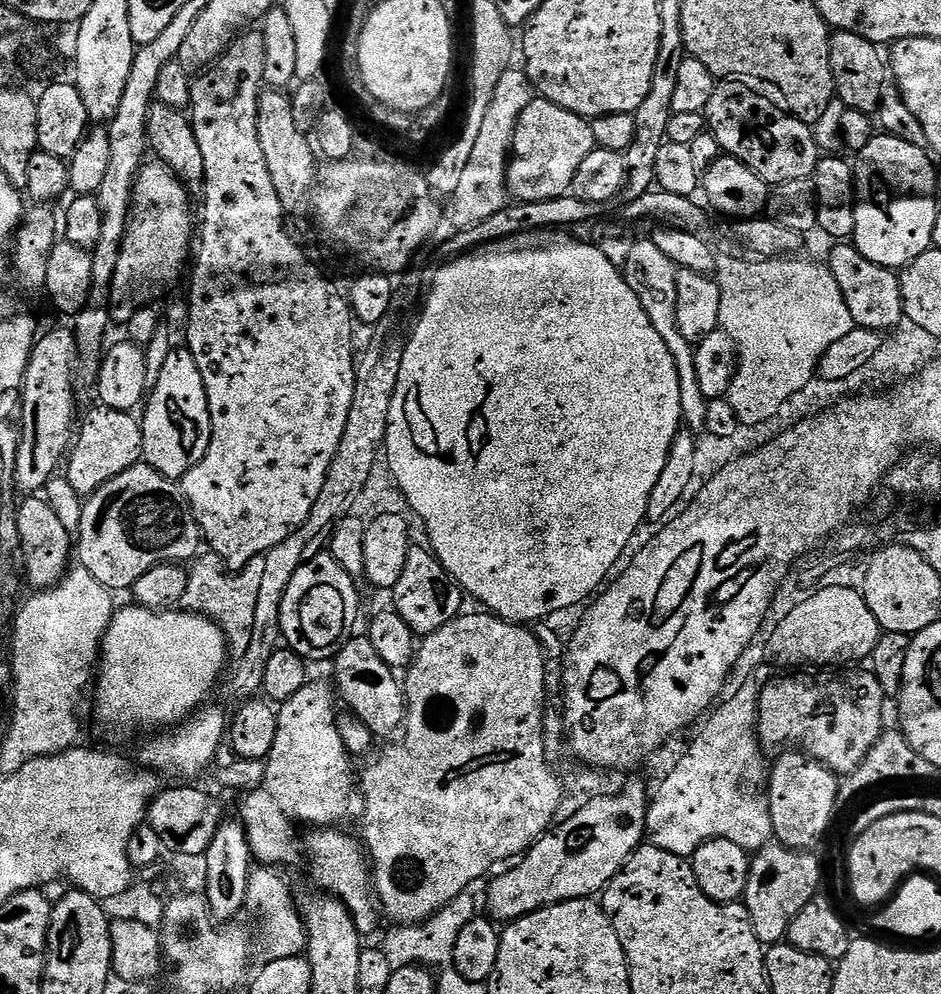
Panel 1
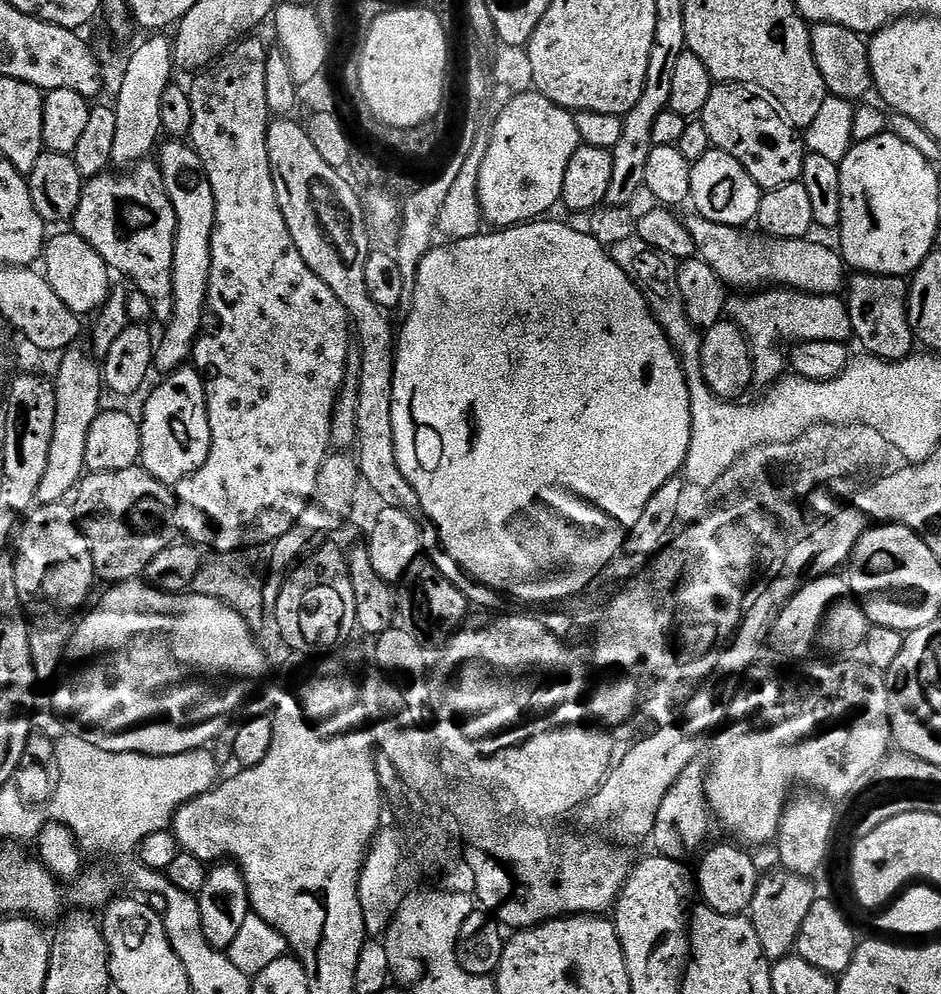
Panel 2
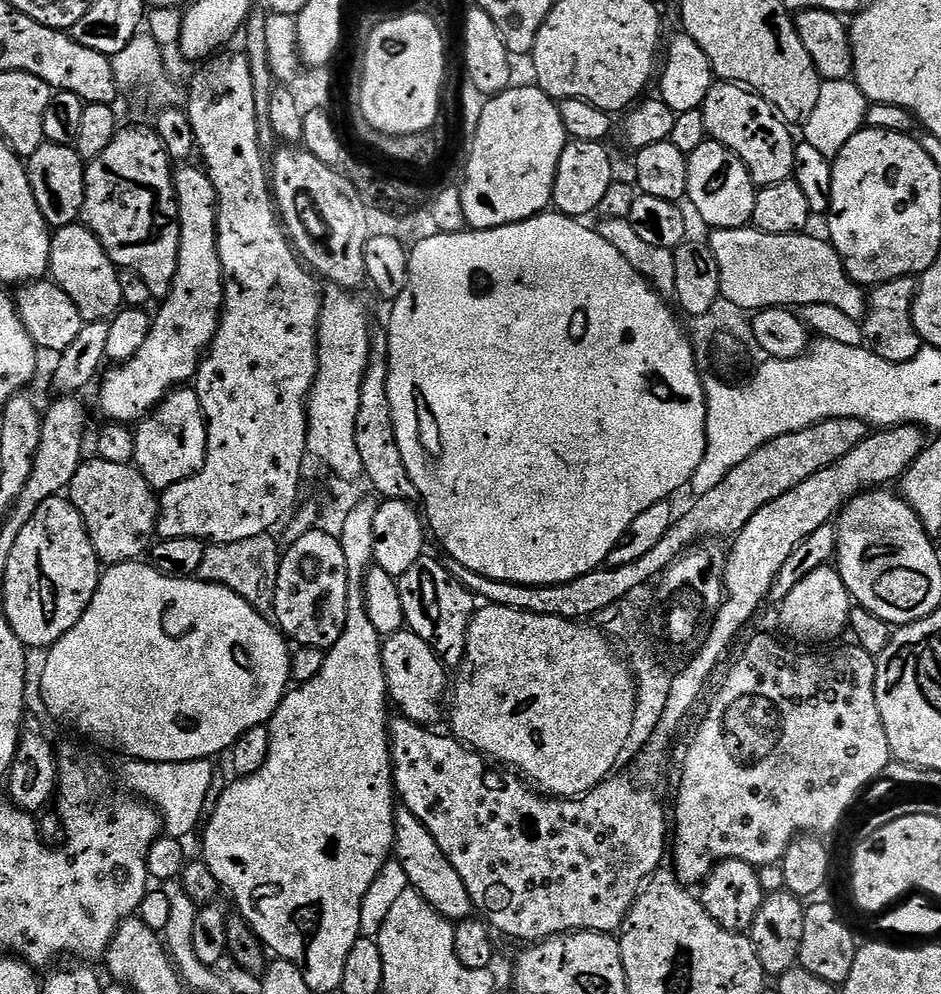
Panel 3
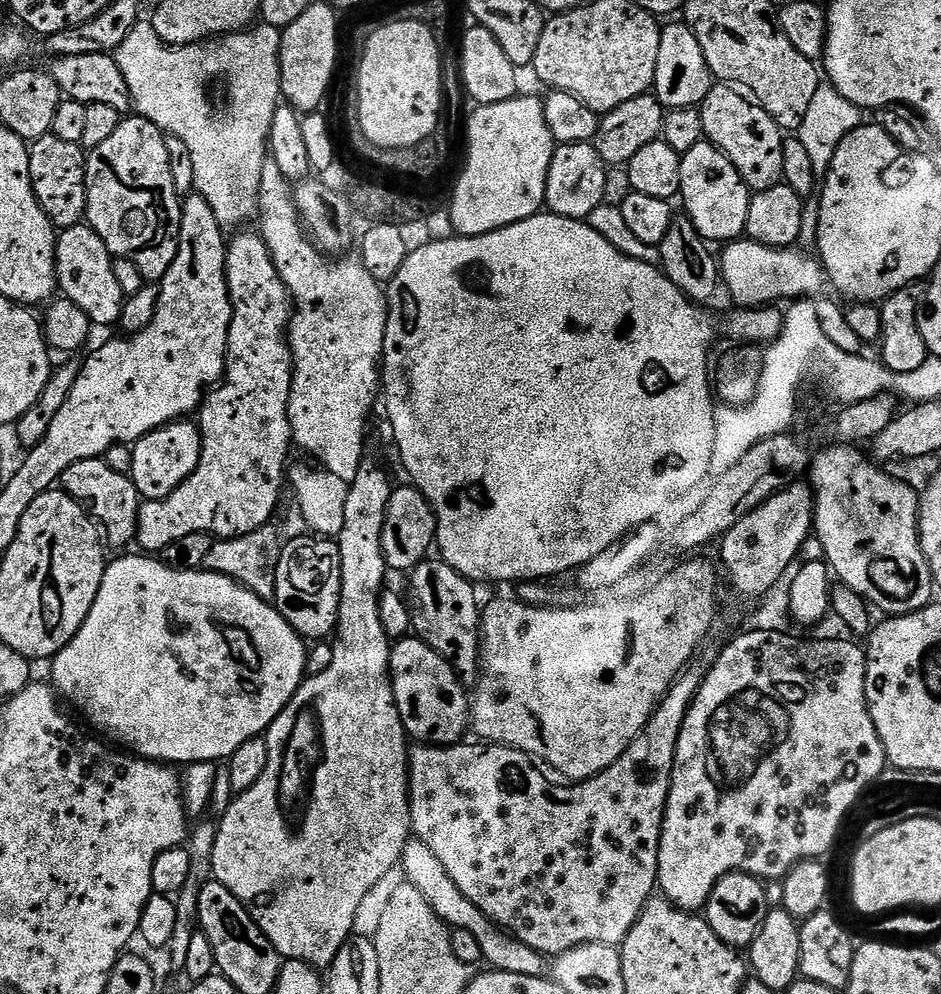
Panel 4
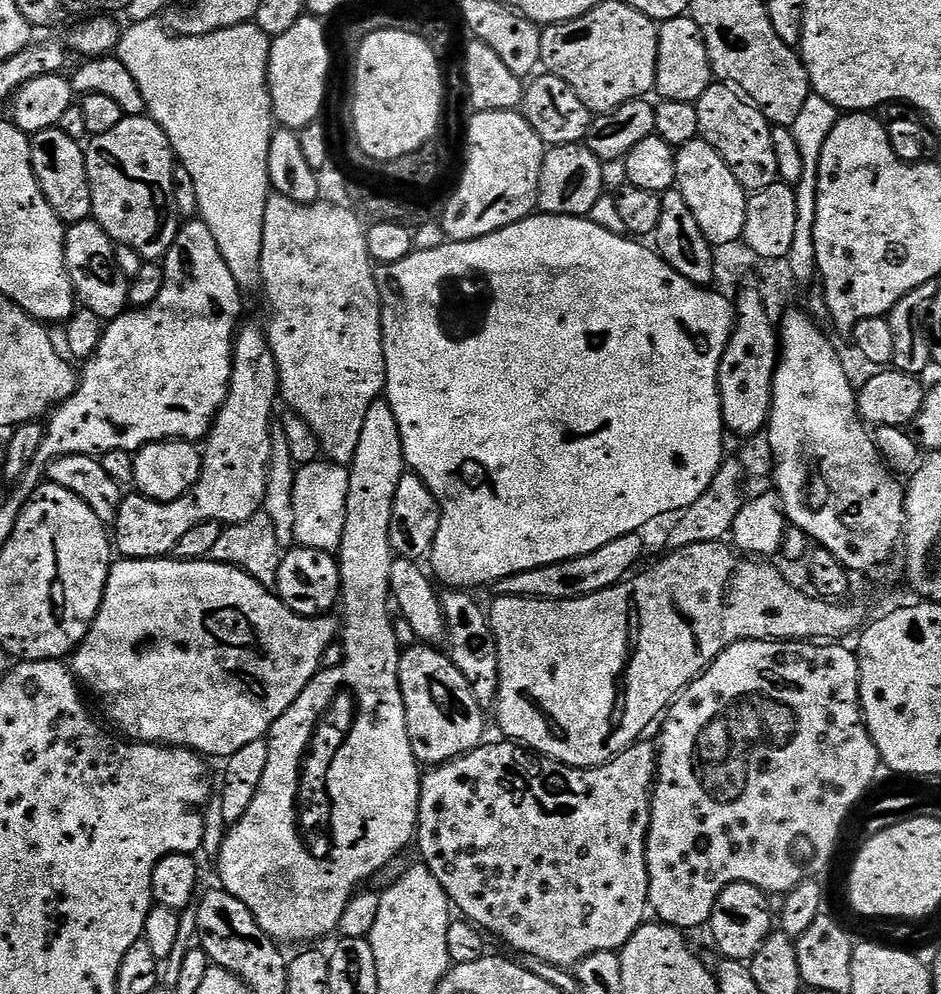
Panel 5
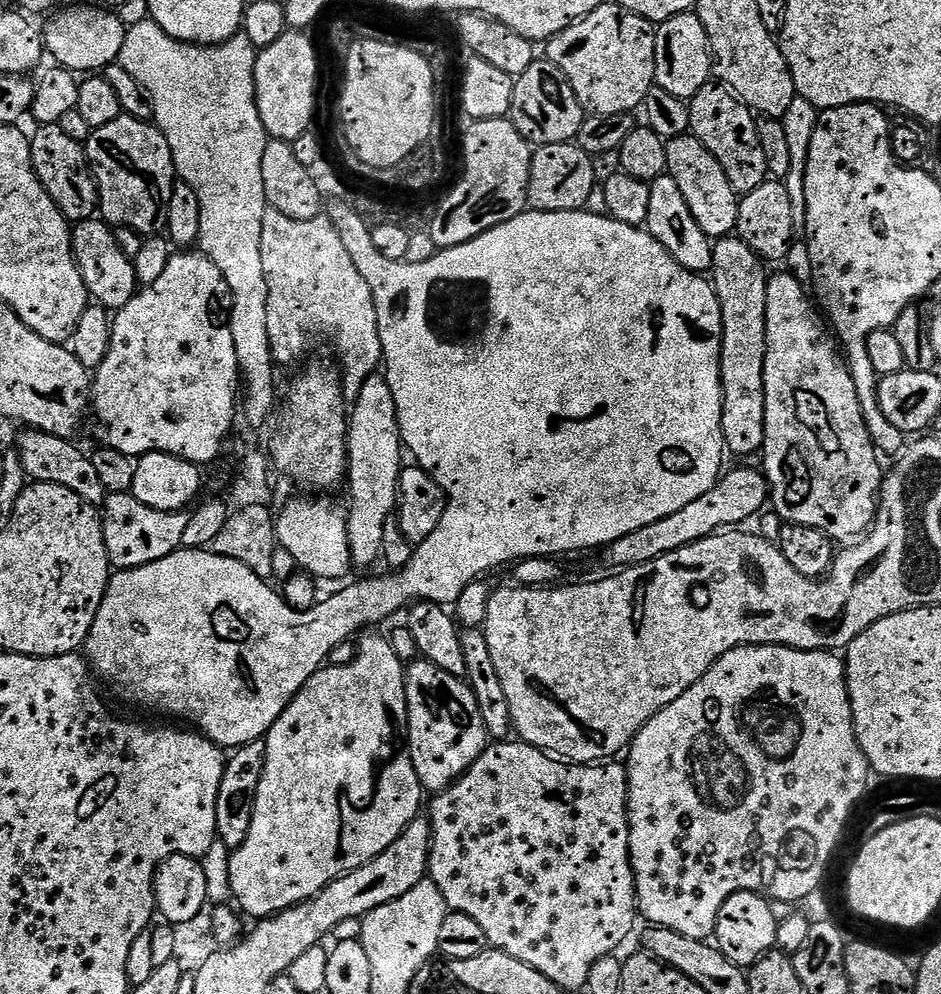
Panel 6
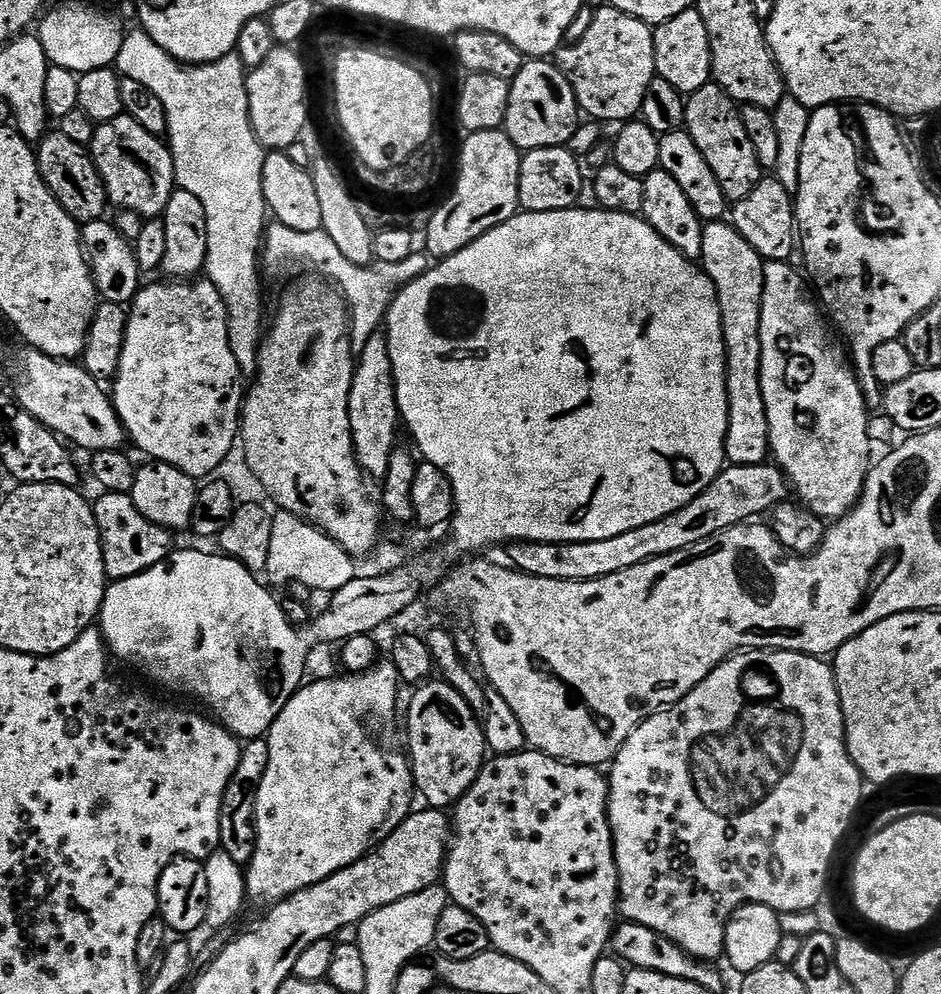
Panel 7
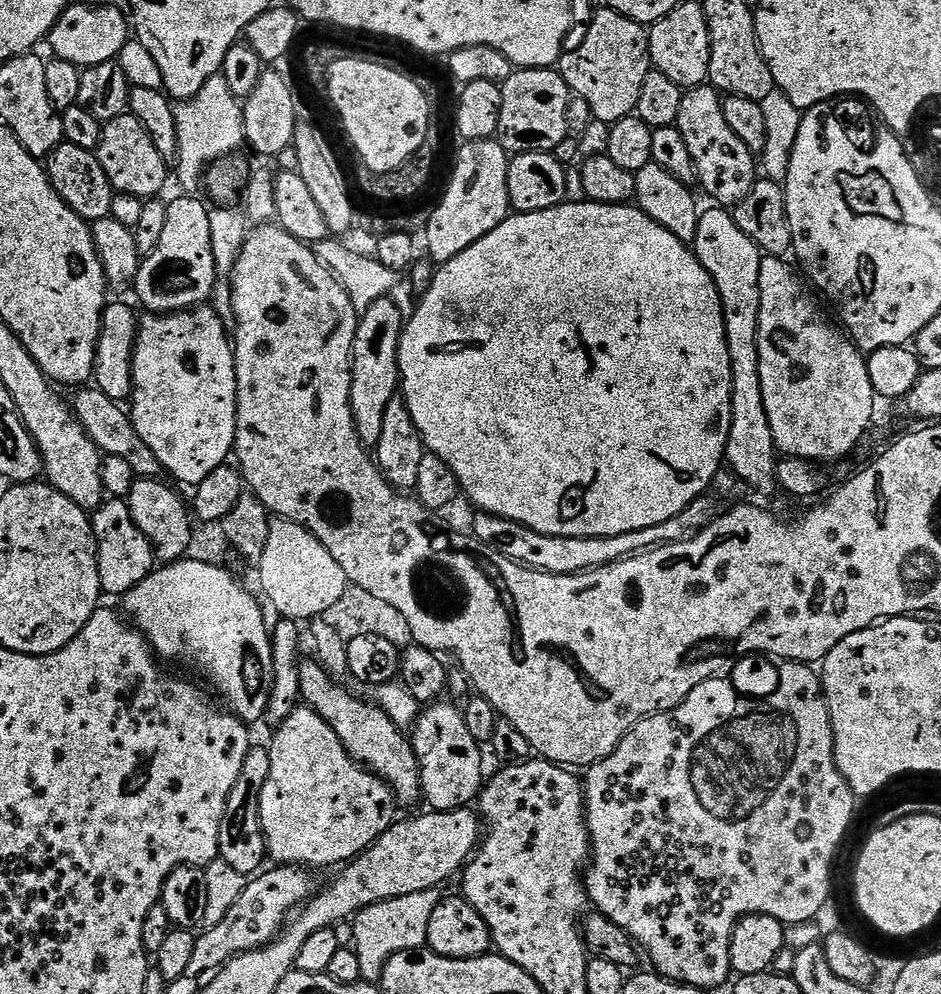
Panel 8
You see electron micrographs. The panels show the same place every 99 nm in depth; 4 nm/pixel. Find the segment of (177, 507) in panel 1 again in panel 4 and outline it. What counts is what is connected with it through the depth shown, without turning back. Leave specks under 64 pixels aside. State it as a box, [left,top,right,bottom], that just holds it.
[59,458,142,549]

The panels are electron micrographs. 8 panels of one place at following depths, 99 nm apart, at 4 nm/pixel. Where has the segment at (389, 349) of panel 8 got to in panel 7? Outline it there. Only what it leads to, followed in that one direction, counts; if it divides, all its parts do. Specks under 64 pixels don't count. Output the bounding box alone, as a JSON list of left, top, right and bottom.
[348,335,402,478]

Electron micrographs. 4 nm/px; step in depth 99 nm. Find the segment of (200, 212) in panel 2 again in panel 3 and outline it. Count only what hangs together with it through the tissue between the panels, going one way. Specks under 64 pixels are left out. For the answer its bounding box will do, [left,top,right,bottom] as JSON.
[100,166,224,425]

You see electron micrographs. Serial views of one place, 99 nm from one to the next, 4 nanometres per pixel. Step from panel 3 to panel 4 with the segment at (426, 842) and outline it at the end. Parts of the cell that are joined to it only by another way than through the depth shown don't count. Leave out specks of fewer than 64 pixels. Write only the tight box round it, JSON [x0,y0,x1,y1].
[400,839,550,978]

